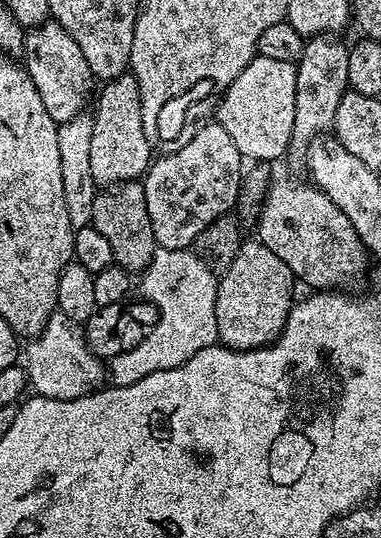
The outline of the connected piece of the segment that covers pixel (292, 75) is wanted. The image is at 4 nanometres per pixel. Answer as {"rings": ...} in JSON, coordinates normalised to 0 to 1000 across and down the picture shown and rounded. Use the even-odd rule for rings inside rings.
{"rings":[[[680,100],[661,108],[633,134],[633,141],[622,141],[622,149],[612,149],[583,169],[585,184],[577,180],[570,190],[570,225],[580,230],[580,238],[591,238],[591,245],[601,245],[612,268],[622,268],[622,283],[643,297],[656,297],[669,305],[711,305],[719,294],[756,284],[769,253],[769,216],[780,193],[780,134],[774,126],[774,115],[717,112]]]}

